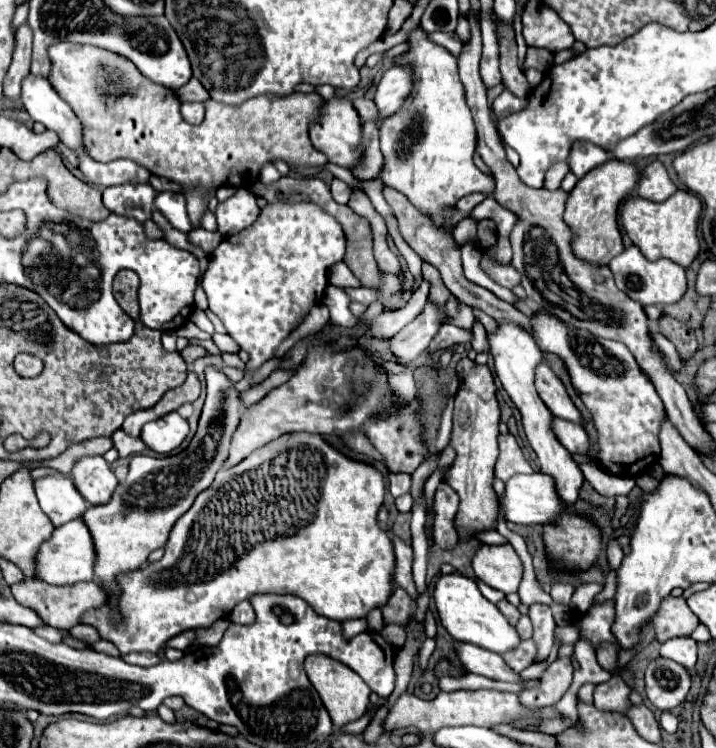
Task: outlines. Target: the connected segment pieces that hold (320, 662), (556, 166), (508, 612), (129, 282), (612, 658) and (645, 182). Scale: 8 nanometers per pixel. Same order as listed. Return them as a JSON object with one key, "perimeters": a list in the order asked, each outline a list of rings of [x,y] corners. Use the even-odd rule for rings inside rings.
{"perimeters":[[[[311,654],[311,656],[305,658],[305,672],[307,672],[311,684],[315,686],[317,694],[321,696],[321,700],[323,700],[335,728],[341,728],[349,722],[355,722],[367,712],[369,696],[371,696],[369,686],[361,680],[359,674],[355,674],[351,668],[347,668],[339,660],[331,660],[325,654]]],[[[553,162],[553,166],[549,166],[547,170],[547,178],[545,178],[545,188],[547,190],[555,190],[559,188],[561,180],[567,174],[567,164],[565,162]]],[[[501,600],[501,602],[497,602],[497,608],[501,610],[501,614],[507,618],[507,622],[511,624],[511,626],[515,626],[517,624],[517,620],[519,620],[519,610],[515,608],[515,606],[511,606],[507,600]]],[[[131,270],[117,272],[113,280],[113,296],[119,304],[139,304],[137,288],[139,288],[139,276],[135,272]]],[[[599,646],[597,652],[597,662],[601,668],[605,670],[613,670],[615,668],[615,662],[617,662],[617,650],[615,646]]],[[[655,160],[643,168],[639,184],[637,184],[637,194],[641,198],[653,200],[653,202],[663,202],[675,190],[677,190],[677,186],[671,182],[665,166],[659,160]]]]}

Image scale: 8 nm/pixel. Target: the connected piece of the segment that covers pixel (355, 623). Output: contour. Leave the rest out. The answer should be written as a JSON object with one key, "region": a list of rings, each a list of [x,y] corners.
{"region":[[[357,618],[357,620],[347,620],[341,622],[341,630],[343,630],[343,638],[353,638],[353,634],[361,634],[363,630],[367,630],[367,618]]]}

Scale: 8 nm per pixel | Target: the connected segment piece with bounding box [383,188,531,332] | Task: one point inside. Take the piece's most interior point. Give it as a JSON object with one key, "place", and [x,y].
{"place":[434,245]}

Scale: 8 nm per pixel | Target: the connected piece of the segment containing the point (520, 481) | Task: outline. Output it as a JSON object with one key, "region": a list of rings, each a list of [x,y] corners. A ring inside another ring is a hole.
{"region":[[[539,472],[529,476],[517,474],[511,480],[507,480],[505,492],[499,496],[499,506],[503,518],[513,524],[547,524],[561,512],[573,512],[573,508],[567,508],[563,502],[559,502],[551,476]]]}

